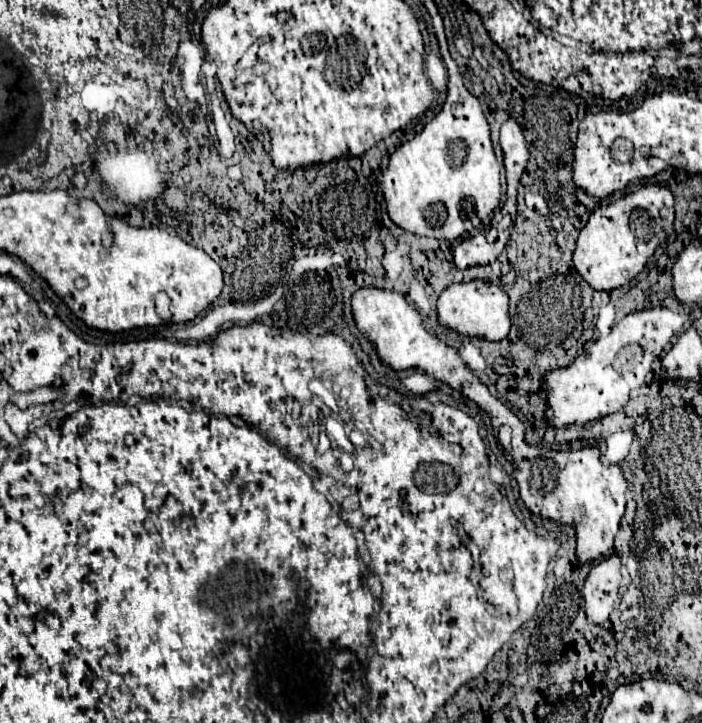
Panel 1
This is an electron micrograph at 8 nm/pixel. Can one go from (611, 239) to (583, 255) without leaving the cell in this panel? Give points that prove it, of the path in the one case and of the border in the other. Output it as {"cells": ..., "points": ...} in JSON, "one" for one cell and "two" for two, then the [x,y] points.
{"cells":"one","points":[[600,255]]}

